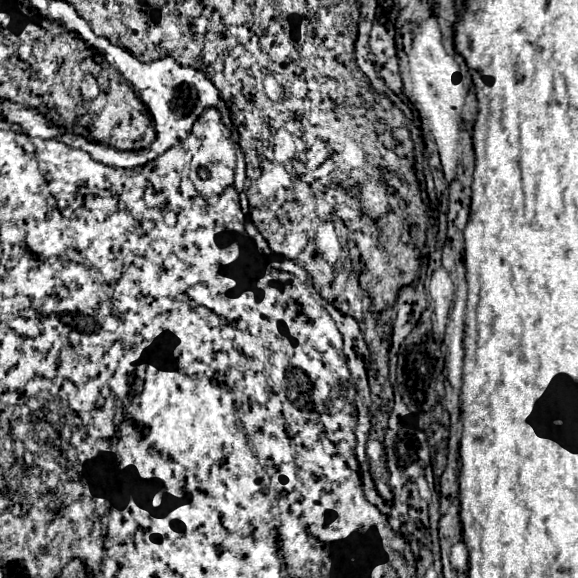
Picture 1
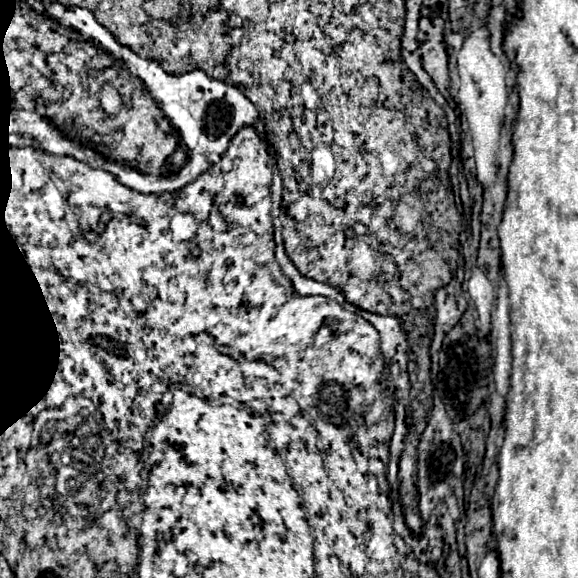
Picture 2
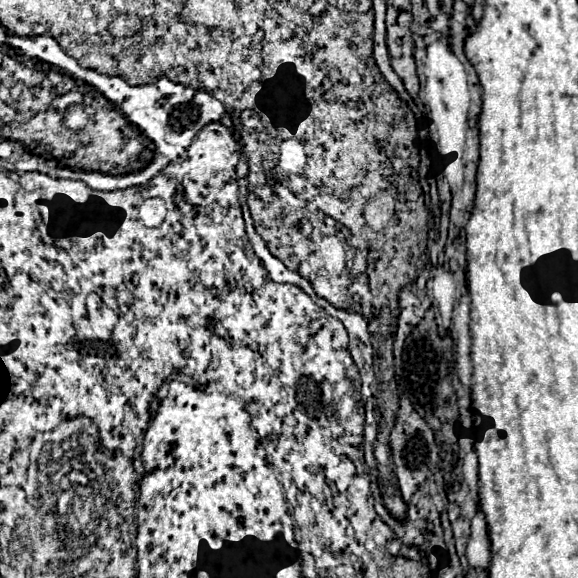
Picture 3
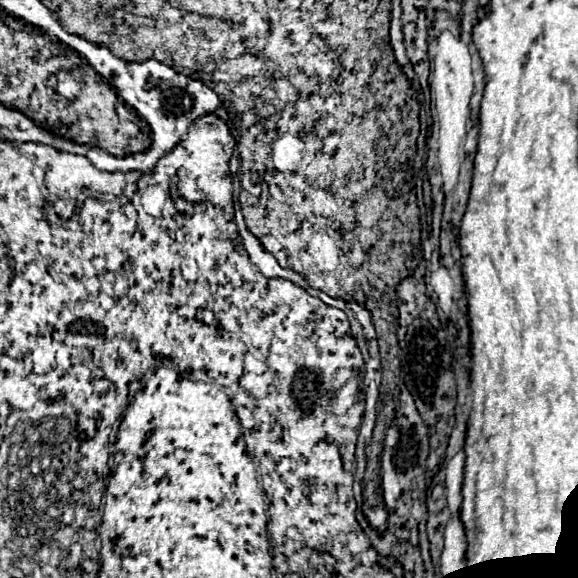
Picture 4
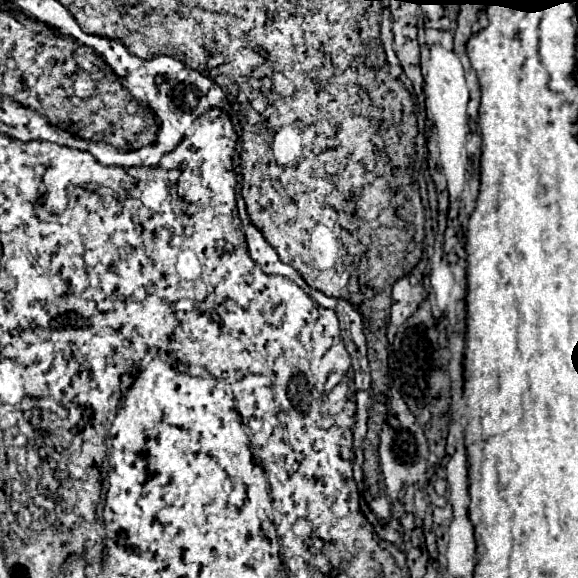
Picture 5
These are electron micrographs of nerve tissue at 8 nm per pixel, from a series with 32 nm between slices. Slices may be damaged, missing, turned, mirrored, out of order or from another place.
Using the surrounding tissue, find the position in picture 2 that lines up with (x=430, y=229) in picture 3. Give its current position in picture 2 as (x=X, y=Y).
(x=461, y=230)

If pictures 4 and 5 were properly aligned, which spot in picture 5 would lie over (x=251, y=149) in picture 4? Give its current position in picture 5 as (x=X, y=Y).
(x=253, y=143)

